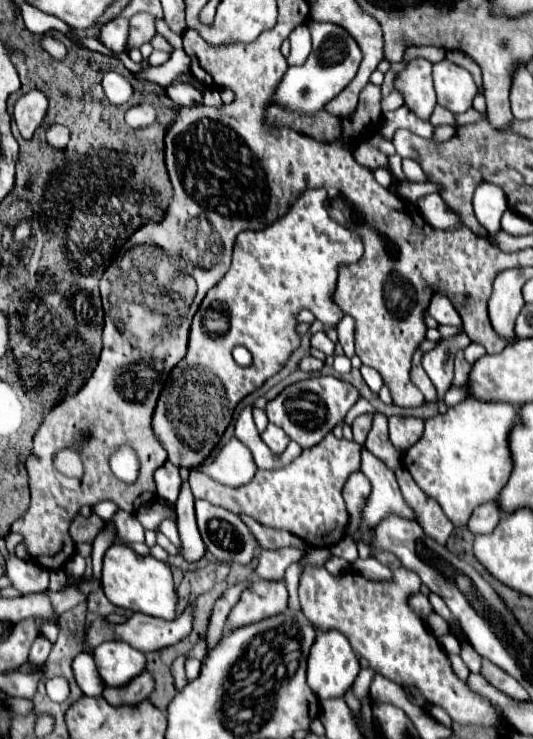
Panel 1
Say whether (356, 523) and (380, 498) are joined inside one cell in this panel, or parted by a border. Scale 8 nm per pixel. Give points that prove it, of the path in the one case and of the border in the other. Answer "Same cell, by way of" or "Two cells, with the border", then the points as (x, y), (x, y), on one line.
Two cells, with the border (361, 471), (366, 475), (366, 478), (368, 478), (371, 484), (370, 497), (367, 499), (366, 505), (363, 507), (362, 510), (365, 528)

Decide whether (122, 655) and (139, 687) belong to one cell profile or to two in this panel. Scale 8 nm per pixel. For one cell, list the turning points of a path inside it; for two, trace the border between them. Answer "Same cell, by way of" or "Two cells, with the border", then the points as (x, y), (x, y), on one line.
Two cells, with the border (105, 687), (123, 688), (124, 686), (127, 686), (134, 678), (137, 678), (140, 674), (142, 674), (142, 672), (147, 671)

